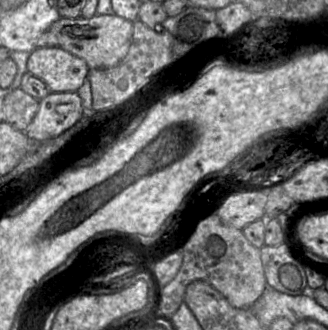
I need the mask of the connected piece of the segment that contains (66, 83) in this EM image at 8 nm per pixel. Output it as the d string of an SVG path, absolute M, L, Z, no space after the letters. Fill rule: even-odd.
M39 47L30 52L27 71L41 79L52 93L77 92L89 74L87 63L61 47Z

